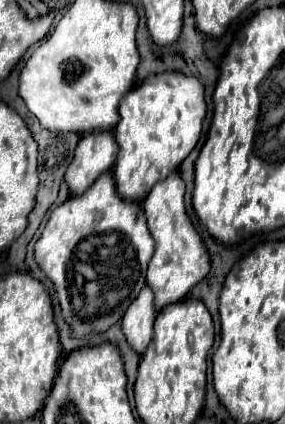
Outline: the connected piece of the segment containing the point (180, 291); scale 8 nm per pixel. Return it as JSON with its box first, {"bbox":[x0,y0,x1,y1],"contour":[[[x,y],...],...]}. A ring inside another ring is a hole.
{"bbox":[143,173,209,311],"contour":[[[175,173],[175,175],[169,175],[169,179],[163,179],[161,183],[157,183],[157,187],[153,187],[153,191],[149,193],[149,199],[145,199],[143,203],[147,225],[155,239],[155,253],[149,261],[147,285],[155,295],[157,311],[185,299],[191,287],[203,281],[205,275],[209,273],[209,253],[201,237],[193,229],[191,219],[185,213],[183,195],[185,195],[185,183],[179,177],[179,173]]]}

